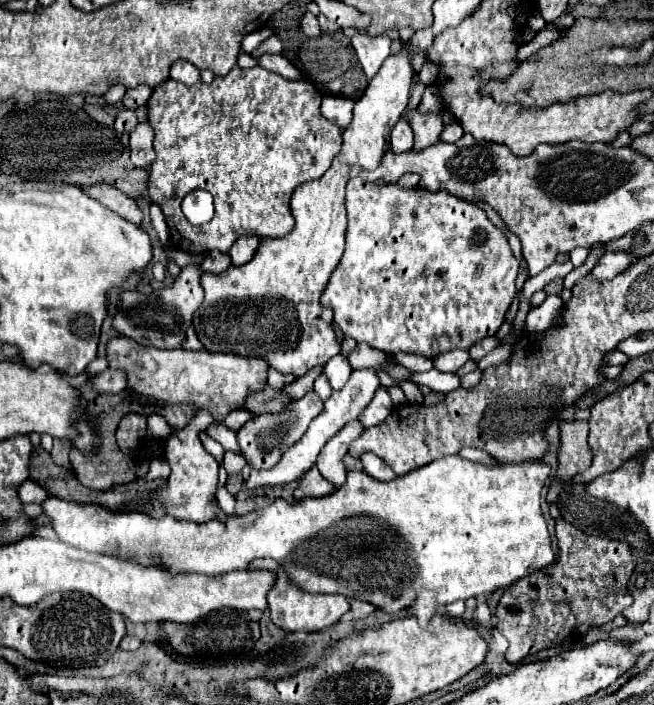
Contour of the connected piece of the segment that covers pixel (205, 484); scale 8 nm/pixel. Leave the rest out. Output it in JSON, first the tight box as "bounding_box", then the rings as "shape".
{"bounding_box":[126,411,228,523],"shape":[[[200,411],[192,423],[188,423],[184,429],[168,437],[166,445],[166,457],[170,461],[172,473],[162,489],[152,491],[148,501],[136,499],[132,501],[126,511],[144,511],[146,515],[154,515],[156,519],[164,515],[174,515],[174,519],[184,519],[184,521],[194,521],[194,523],[206,523],[208,519],[218,519],[224,521],[228,519],[228,513],[224,513],[216,505],[216,487],[218,487],[218,463],[216,459],[202,447],[198,439],[198,431],[202,427],[210,427],[212,417],[206,411]]]}

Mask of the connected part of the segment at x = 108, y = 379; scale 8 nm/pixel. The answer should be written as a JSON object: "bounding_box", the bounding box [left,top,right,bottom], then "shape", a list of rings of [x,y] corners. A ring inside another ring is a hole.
{"bounding_box":[94,367,128,393],"shape":[[[110,367],[94,379],[94,387],[98,393],[118,393],[118,391],[124,391],[126,385],[128,381],[126,381],[124,371],[110,369]]]}

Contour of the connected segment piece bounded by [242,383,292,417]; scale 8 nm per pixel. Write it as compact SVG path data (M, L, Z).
M266 383L264 391L260 391L260 395L248 395L248 407L242 407L242 409L250 411L254 417L258 417L262 413L280 413L288 407L288 403L292 403L292 399L288 395L284 395L282 389L274 389Z

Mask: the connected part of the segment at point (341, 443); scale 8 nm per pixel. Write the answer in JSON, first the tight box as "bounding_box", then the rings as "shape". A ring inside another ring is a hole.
{"bounding_box":[316,421,362,489],"shape":[[[358,421],[348,423],[340,433],[336,433],[328,445],[320,451],[316,467],[328,483],[332,483],[336,489],[346,483],[346,470],[344,466],[344,456],[348,453],[348,445],[362,433],[362,425]]]}

